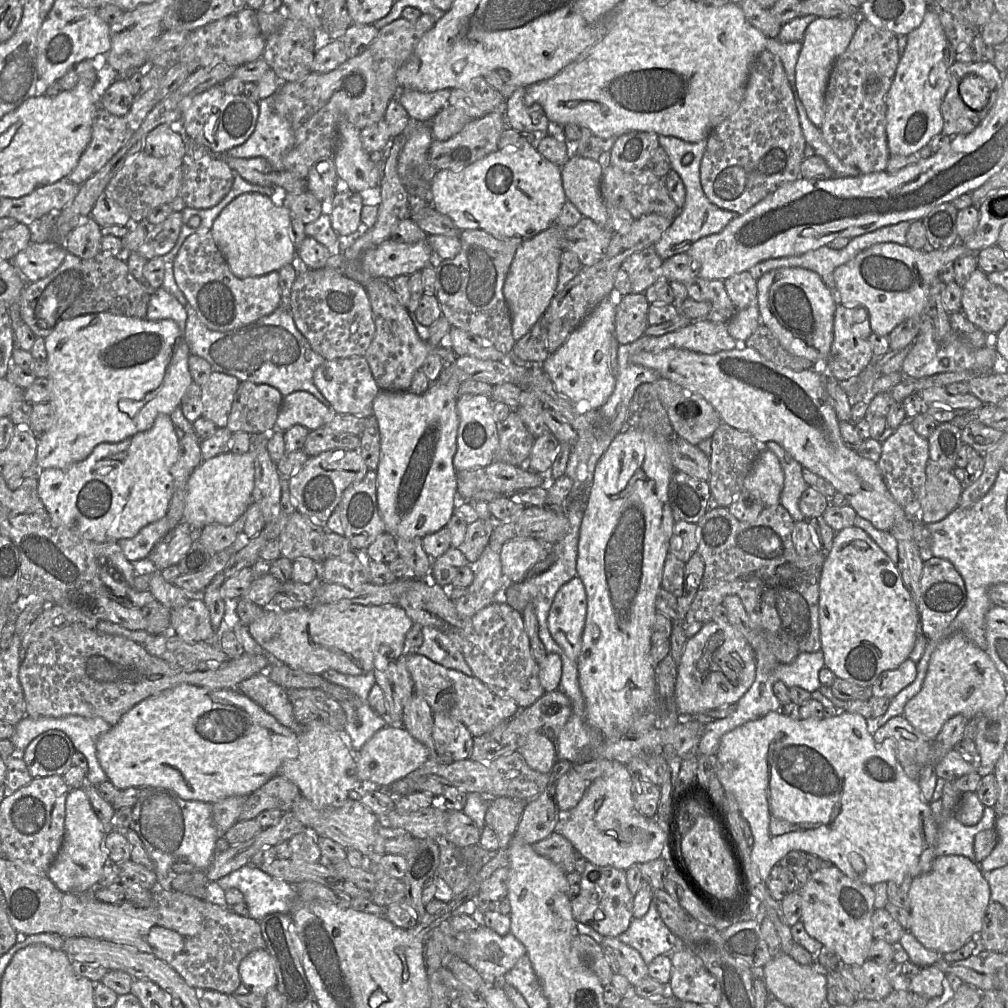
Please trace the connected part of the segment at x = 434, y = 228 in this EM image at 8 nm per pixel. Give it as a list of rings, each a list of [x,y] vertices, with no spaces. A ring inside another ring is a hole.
[[[410,196],[410,219],[413,220],[427,235],[446,235],[460,238],[461,230],[452,220],[440,214],[427,202]]]

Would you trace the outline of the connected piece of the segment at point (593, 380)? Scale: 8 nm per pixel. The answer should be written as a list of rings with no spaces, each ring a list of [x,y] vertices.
[[[613,289],[575,329],[555,352],[542,363],[556,391],[569,399],[576,409],[585,413],[599,410],[615,389],[616,377],[610,367],[611,342],[615,337],[615,317],[623,295]]]

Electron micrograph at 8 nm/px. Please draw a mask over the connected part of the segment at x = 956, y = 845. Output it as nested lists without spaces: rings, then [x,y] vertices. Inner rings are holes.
[[[941,806],[941,822],[938,825],[935,846],[936,856],[961,855],[974,861],[975,835],[982,830],[995,829],[996,818],[994,808],[985,806],[981,820],[973,826],[966,826],[954,815],[943,816]]]

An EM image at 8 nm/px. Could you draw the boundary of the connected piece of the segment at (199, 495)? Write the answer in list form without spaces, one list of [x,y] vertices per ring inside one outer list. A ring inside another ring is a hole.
[[[251,436],[250,448],[245,454],[236,455],[227,452],[204,460],[188,479],[182,521],[188,523],[193,529],[199,530],[208,524],[230,525],[234,523],[252,503],[255,459],[256,448]]]

